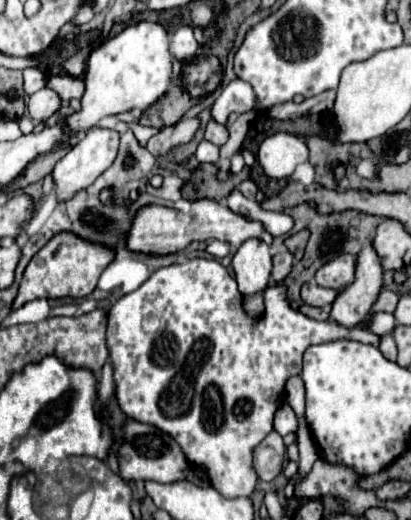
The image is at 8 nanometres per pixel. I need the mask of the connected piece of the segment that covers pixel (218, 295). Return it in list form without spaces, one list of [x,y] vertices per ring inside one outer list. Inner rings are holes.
[[[192,258],[156,270],[138,290],[116,300],[108,314],[108,350],[120,408],[126,416],[170,434],[182,446],[188,462],[202,468],[212,486],[226,498],[250,496],[254,492],[252,452],[272,432],[274,412],[282,404],[284,382],[300,374],[302,354],[310,344],[350,338],[380,346],[380,336],[368,330],[344,328],[330,320],[318,322],[302,316],[290,306],[286,292],[284,284],[266,288],[266,312],[260,318],[250,318],[242,308],[242,294],[228,270],[216,260]]]

